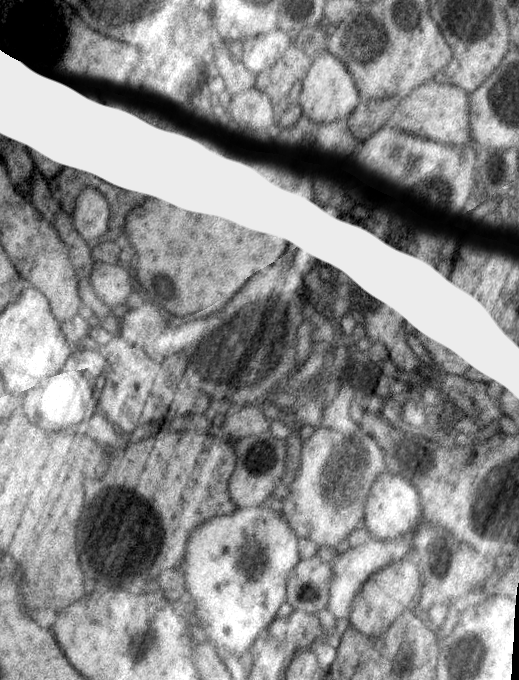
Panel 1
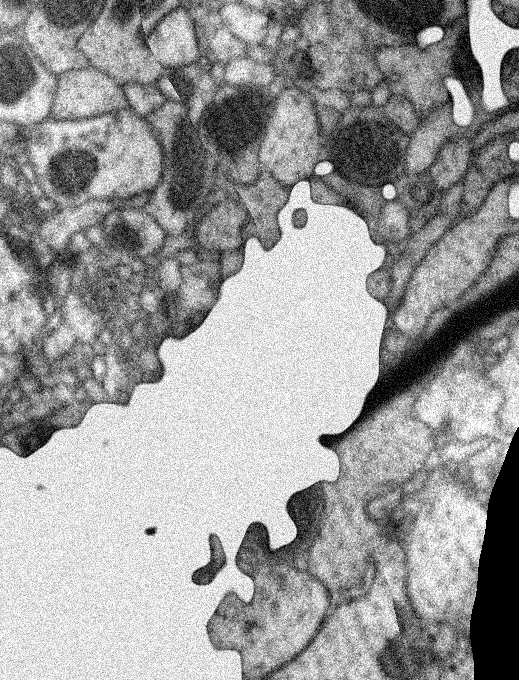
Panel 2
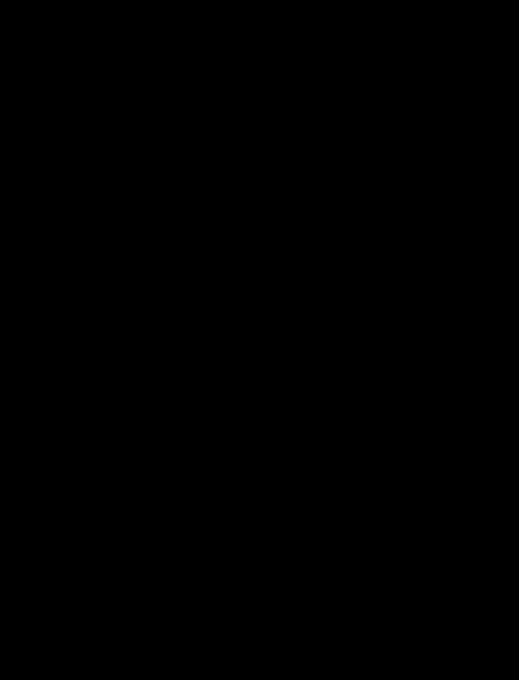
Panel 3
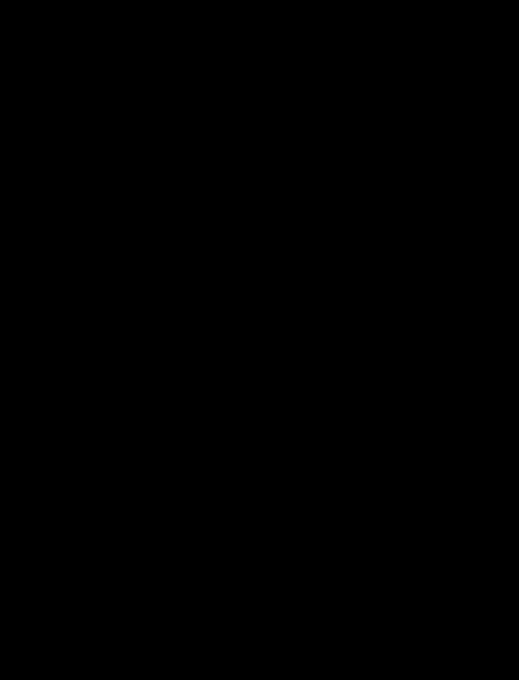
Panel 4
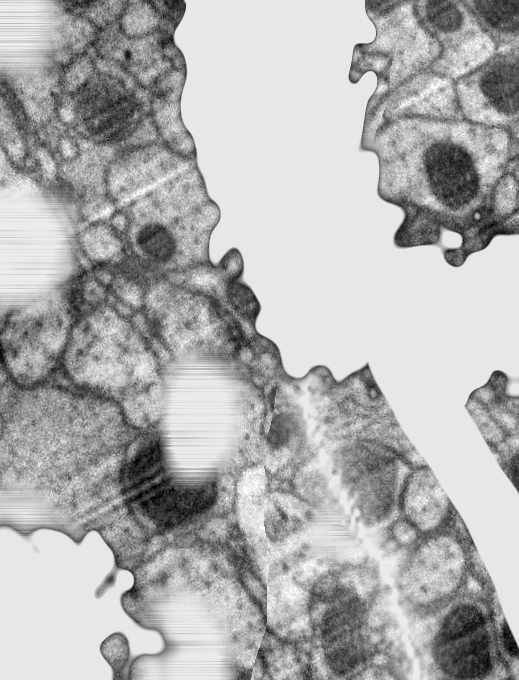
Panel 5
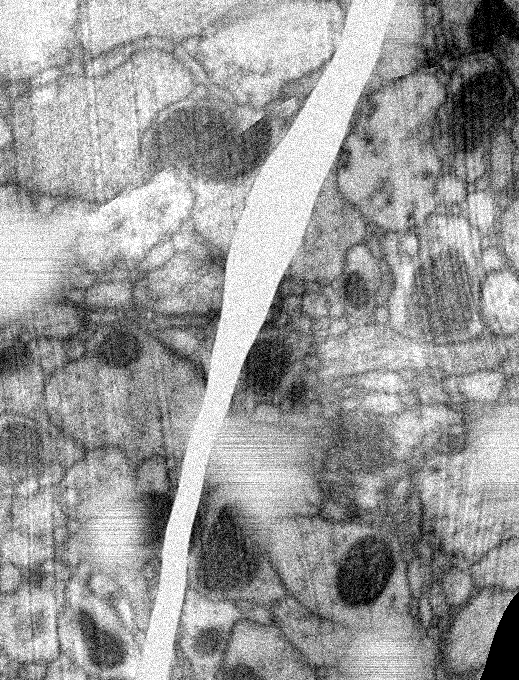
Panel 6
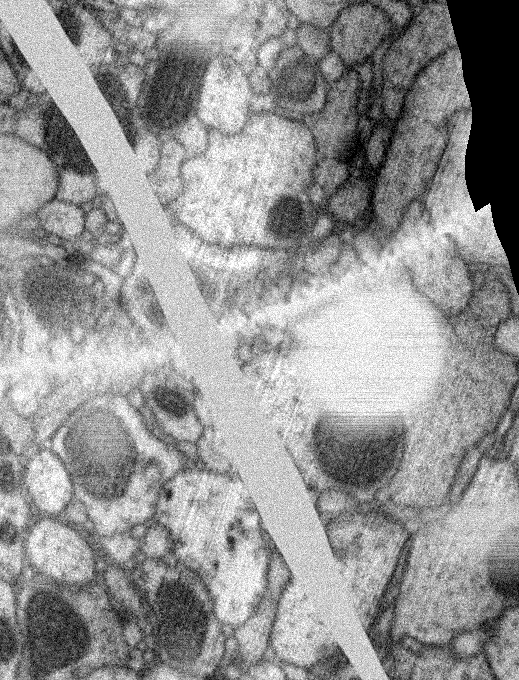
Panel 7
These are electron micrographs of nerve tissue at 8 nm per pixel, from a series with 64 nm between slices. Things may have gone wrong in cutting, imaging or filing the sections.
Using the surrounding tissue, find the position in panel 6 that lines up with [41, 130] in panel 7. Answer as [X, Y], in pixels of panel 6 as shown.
[254, 574]

